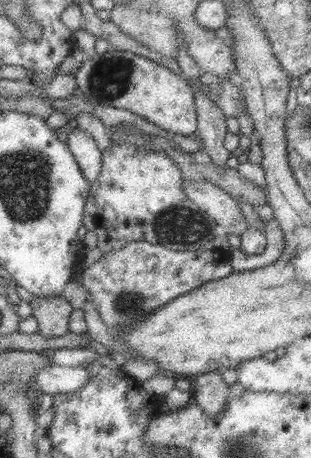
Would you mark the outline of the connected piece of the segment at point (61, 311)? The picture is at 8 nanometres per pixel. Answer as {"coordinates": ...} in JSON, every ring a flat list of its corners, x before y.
{"coordinates":[[35,297,28,302,32,316,37,322,37,332,48,338,59,337,68,332,71,305,64,297]]}

